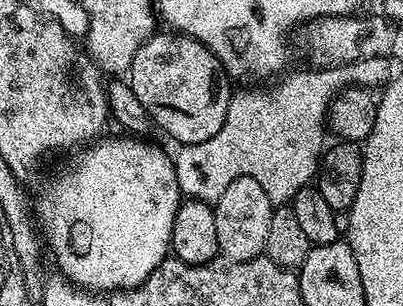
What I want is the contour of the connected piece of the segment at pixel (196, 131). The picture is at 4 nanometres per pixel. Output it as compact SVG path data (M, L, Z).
M157 32L145 40L134 55L126 78L159 129L161 126L180 146L199 144L222 128L234 86L220 61L196 38L167 33Z

